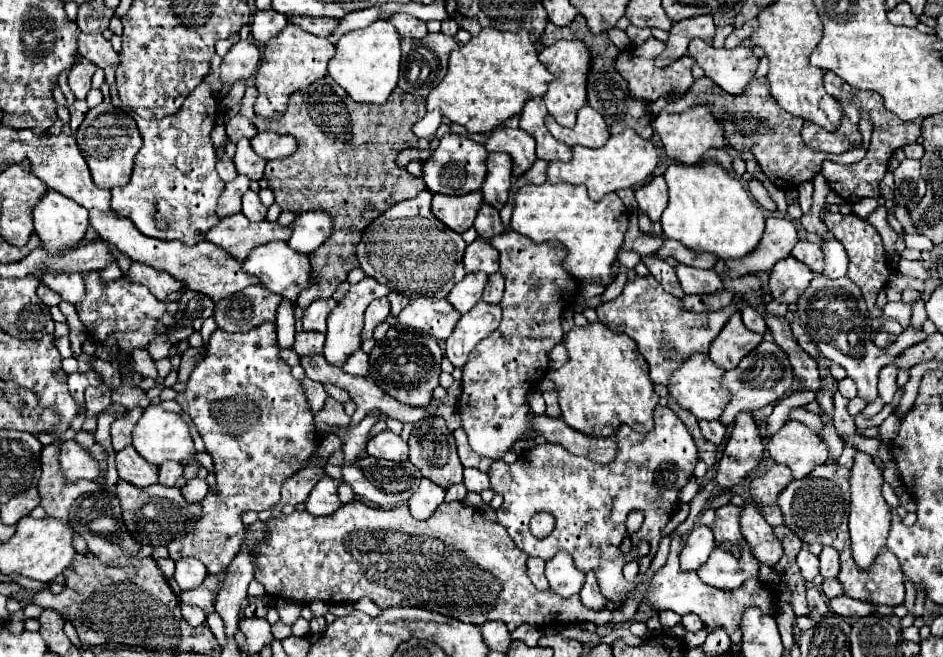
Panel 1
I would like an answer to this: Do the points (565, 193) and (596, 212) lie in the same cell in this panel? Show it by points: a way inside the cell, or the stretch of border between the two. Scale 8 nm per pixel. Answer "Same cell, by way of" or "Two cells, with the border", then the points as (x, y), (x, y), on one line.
Same cell, by way of (580, 208)

